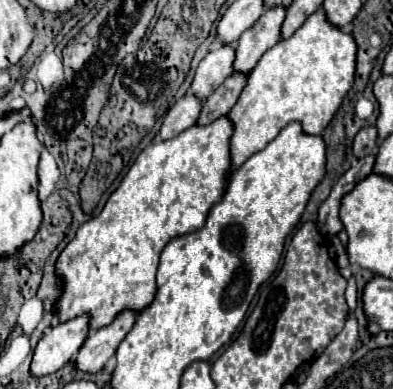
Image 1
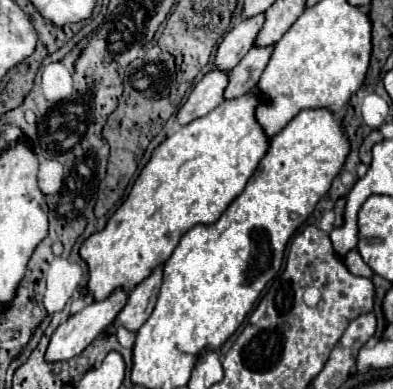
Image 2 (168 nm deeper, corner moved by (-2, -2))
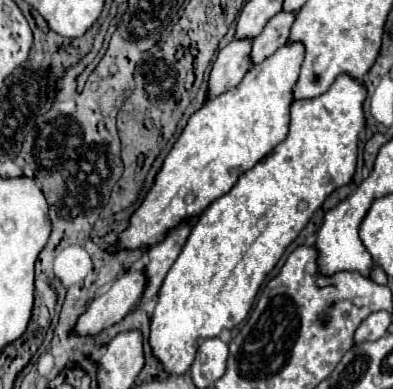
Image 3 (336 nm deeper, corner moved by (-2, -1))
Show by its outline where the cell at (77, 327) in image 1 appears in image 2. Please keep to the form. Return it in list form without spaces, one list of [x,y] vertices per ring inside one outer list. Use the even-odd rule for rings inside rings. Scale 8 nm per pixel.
[[[118,287],[118,289],[114,289],[106,299],[94,301],[94,303],[90,303],[88,307],[84,307],[82,311],[78,311],[76,315],[70,315],[70,317],[54,331],[54,335],[52,335],[52,339],[50,339],[50,345],[48,345],[48,351],[46,351],[46,359],[48,359],[50,363],[56,363],[56,361],[66,361],[66,359],[72,359],[72,357],[80,355],[102,331],[106,331],[106,329],[112,325],[112,321],[116,319],[116,315],[124,309],[126,301],[128,301],[128,291],[126,291],[124,287]]]

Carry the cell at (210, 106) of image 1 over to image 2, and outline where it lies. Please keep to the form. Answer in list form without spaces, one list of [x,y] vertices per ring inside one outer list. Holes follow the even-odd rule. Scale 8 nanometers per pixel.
[[[254,45],[244,57],[242,61],[230,71],[230,83],[224,91],[224,97],[226,99],[234,99],[246,91],[252,91],[270,59],[274,51],[274,45],[266,45],[266,47],[260,47],[260,45]]]

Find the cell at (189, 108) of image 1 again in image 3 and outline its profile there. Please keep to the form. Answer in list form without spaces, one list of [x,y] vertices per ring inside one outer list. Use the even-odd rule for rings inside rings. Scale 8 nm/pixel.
[[[232,40],[218,52],[208,78],[208,98],[238,86],[238,82],[250,70],[250,46],[250,40]]]

